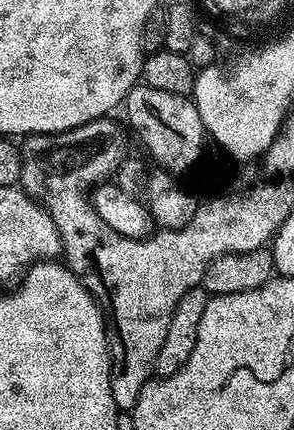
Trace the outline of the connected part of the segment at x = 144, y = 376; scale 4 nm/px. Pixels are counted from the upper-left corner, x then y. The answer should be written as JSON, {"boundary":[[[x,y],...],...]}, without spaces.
{"boundary":[[[109,117],[98,118],[83,126],[65,130],[59,134],[35,134],[25,139],[22,152],[21,189],[34,201],[39,202],[52,216],[58,234],[62,238],[65,265],[86,285],[95,298],[106,319],[106,339],[110,341],[110,379],[112,400],[116,400],[119,411],[133,411],[140,392],[146,383],[155,377],[156,356],[168,336],[168,326],[176,312],[176,304],[187,292],[202,286],[205,270],[218,257],[232,254],[232,248],[244,248],[244,240],[224,238],[228,232],[218,232],[218,220],[195,220],[189,222],[184,231],[186,242],[162,242],[158,232],[141,238],[120,236],[112,232],[104,220],[94,211],[91,198],[95,186],[109,179],[123,160],[122,134]]]}

